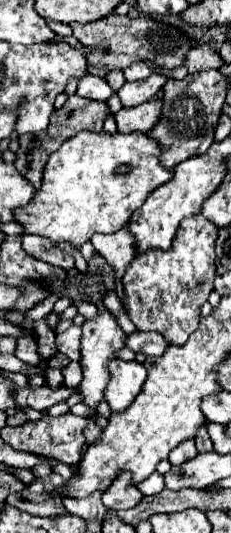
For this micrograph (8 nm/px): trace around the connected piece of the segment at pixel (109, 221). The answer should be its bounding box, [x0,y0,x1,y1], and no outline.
[16,131,174,247]

